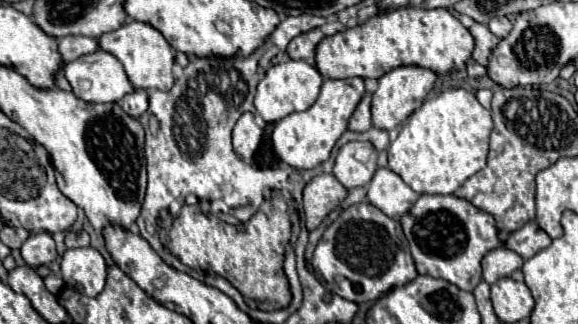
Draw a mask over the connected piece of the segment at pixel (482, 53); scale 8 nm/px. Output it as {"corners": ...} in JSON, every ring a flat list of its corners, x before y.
{"corners":[[473,24,471,28,469,28,469,32,471,32,471,36,475,38,475,50,473,50,473,58,479,62,479,64,483,64,483,66,487,66,487,60,489,60,489,54,491,54,491,50,499,44,499,38,487,28,487,26,483,26,483,24]]}

